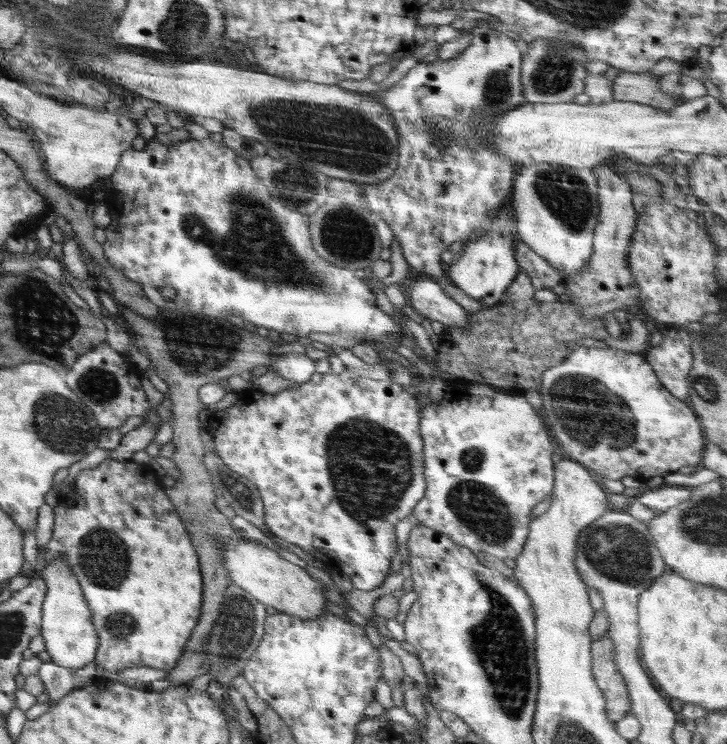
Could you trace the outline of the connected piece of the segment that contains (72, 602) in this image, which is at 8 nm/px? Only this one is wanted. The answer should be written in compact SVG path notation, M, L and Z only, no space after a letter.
M54 557L44 566L44 582L48 587L45 597L45 609L42 616L42 636L45 650L50 654L54 663L64 668L82 668L95 660L100 634L93 624L93 612L88 607L86 597L82 594L82 587L78 577L74 575L68 561L64 557Z

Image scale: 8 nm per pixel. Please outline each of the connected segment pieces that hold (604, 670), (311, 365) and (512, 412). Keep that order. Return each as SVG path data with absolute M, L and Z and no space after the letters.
M608 634L600 636L598 640L594 640L591 644L592 654L592 674L594 674L594 682L600 686L600 692L606 700L606 716L608 720L619 721L626 716L631 710L630 694L628 694L628 688L626 688L626 682L622 678L622 674L618 672L616 668L616 660L614 660L614 644L610 640Z
M285 354L274 359L270 368L290 382L306 383L315 373L316 361L304 354Z
M459 378L450 381L449 391L450 395L443 402L428 401L420 408L426 490L411 513L420 525L438 530L472 551L478 549L512 564L524 548L532 508L551 498L554 485L552 454L556 449L548 437L544 419L538 416L539 411L534 410L525 396L508 395L490 383Z

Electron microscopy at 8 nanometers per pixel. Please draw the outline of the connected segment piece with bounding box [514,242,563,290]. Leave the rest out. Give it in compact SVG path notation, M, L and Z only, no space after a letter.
M518 243L514 246L514 253L520 271L530 276L534 289L552 288L562 282L563 275L547 264L547 260L536 254L527 244Z

